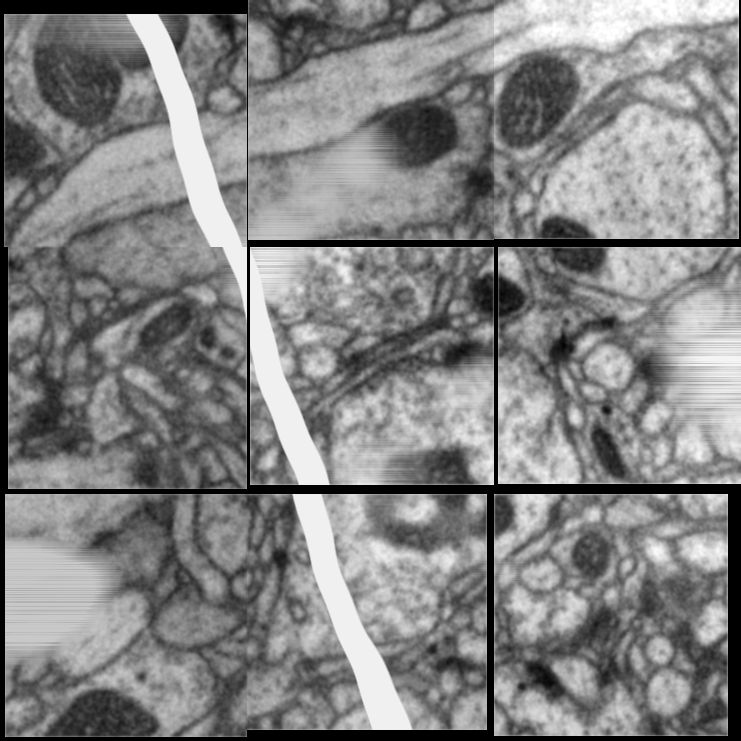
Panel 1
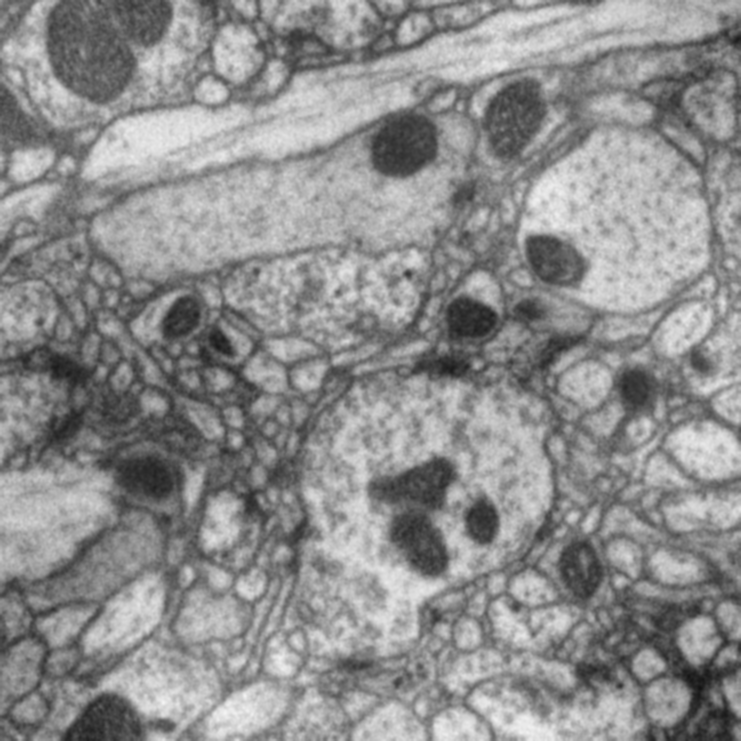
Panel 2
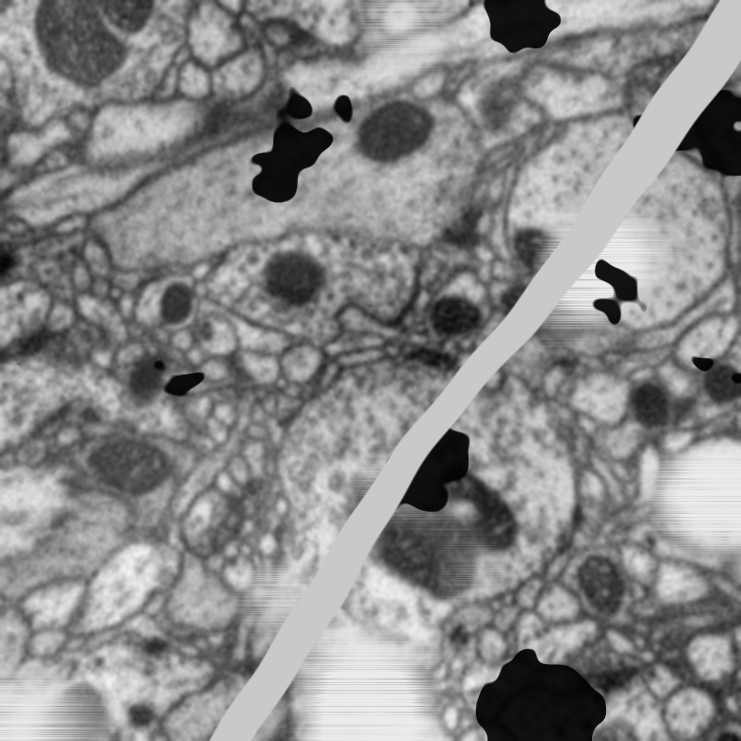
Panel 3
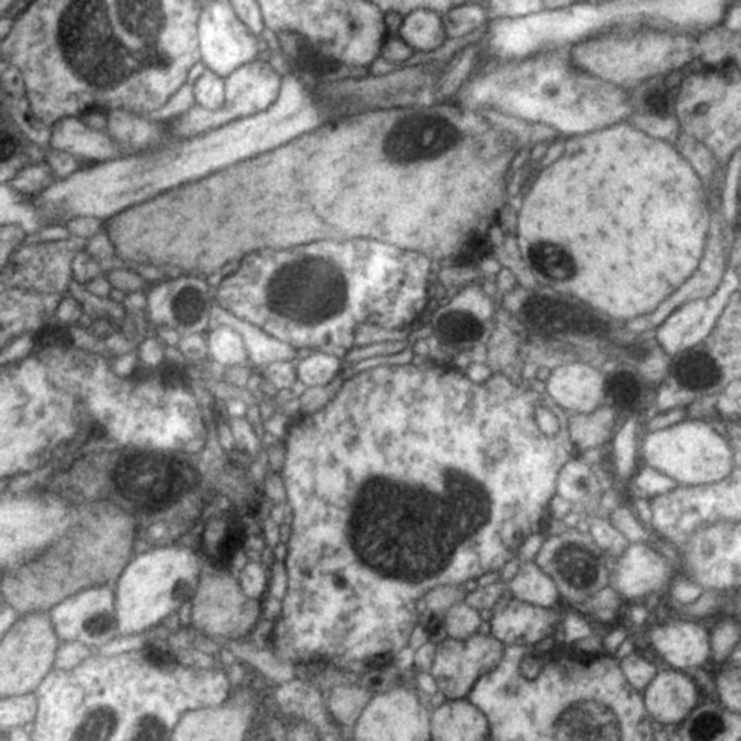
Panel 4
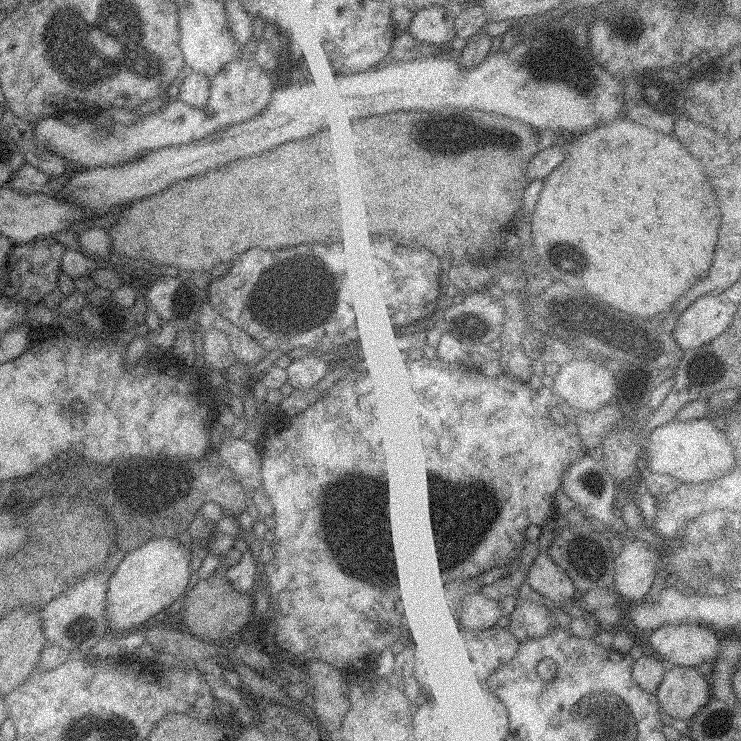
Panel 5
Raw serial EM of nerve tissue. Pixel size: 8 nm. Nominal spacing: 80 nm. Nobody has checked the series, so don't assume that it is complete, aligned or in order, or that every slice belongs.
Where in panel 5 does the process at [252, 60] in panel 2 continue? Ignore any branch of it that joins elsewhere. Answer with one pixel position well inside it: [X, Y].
[207, 45]

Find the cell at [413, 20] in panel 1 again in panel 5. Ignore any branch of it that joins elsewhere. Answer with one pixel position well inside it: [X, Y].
[434, 26]

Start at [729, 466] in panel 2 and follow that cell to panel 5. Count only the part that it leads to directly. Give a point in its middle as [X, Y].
[693, 452]

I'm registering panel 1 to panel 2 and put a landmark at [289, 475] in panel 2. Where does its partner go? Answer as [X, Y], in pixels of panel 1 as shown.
[279, 470]

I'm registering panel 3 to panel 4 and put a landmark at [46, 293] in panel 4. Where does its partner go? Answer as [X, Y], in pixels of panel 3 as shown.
[42, 290]

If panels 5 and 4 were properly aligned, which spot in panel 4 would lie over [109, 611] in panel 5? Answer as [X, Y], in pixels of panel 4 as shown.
[124, 607]

